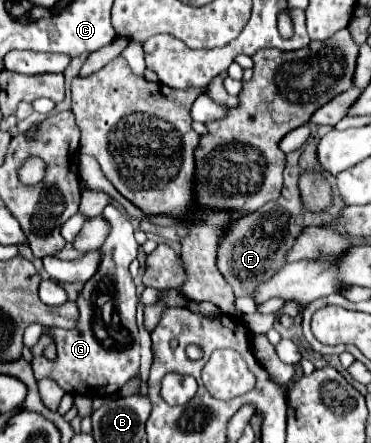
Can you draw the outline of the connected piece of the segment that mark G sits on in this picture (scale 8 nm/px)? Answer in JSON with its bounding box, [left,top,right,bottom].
[31,205,141,397]

